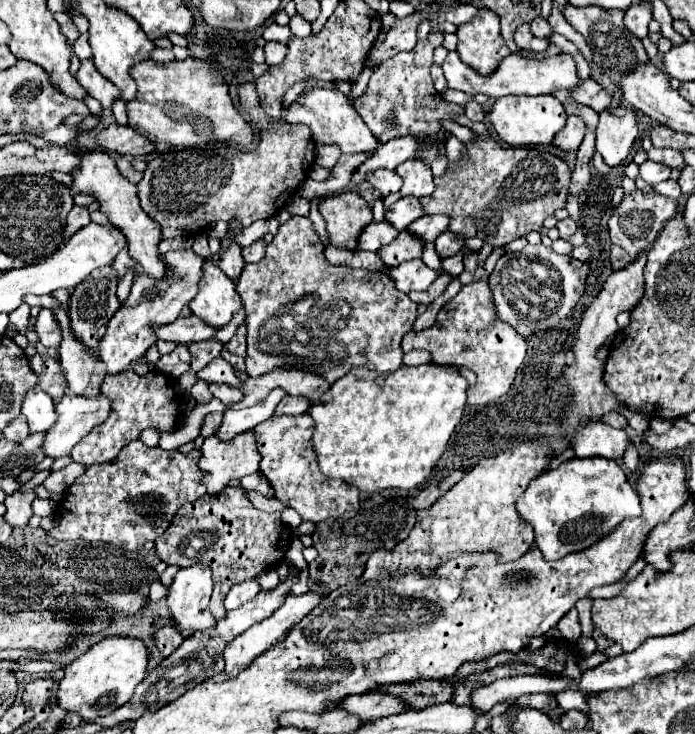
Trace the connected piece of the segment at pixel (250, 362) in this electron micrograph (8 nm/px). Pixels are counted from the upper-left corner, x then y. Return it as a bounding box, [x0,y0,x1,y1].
[236,216,418,384]

